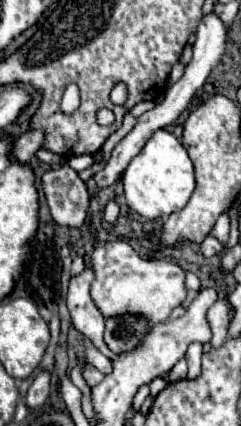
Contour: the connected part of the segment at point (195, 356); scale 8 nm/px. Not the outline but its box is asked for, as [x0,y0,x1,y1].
[185,343,203,379]

